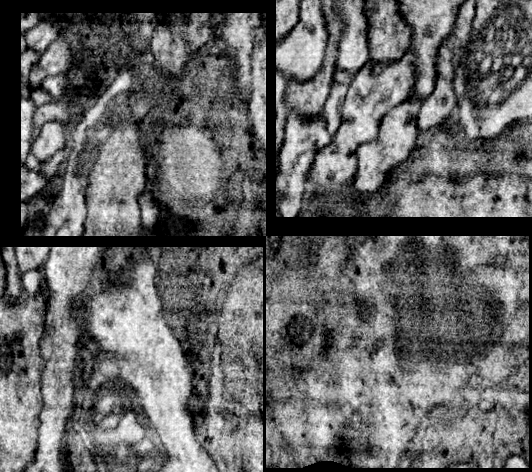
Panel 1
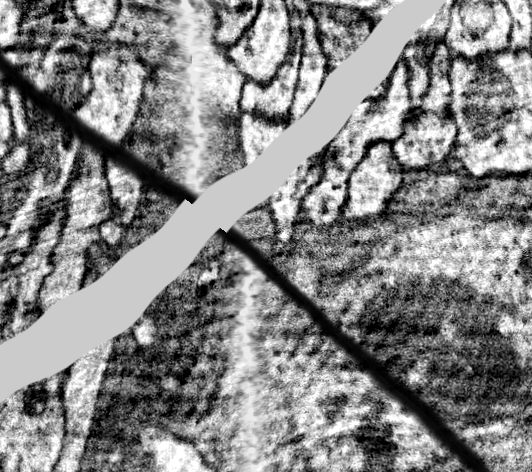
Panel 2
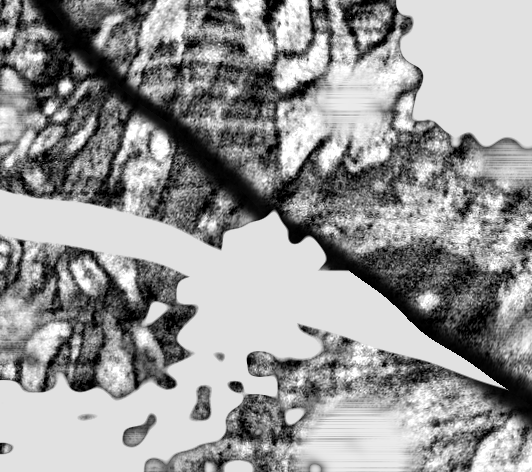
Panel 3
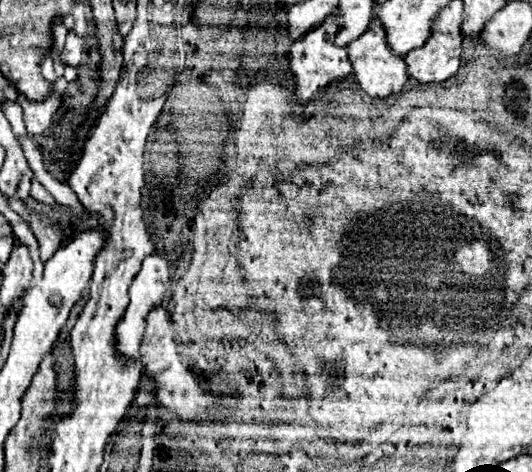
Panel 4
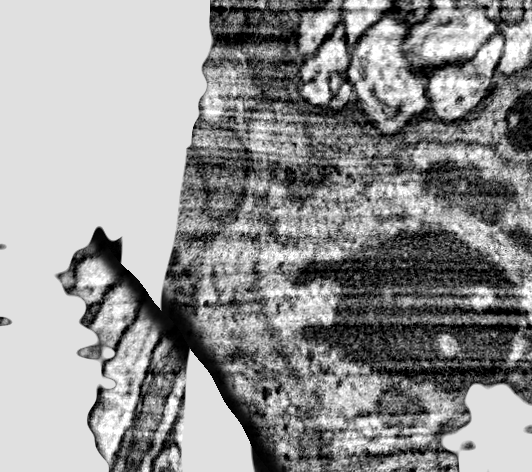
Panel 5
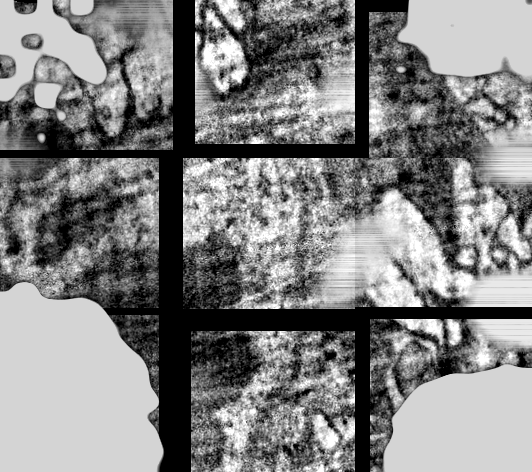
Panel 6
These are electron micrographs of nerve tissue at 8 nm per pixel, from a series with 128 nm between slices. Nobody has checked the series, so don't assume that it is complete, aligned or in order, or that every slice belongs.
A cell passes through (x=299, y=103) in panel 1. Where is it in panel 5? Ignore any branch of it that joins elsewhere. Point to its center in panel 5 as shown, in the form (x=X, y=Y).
(x=318, y=24)

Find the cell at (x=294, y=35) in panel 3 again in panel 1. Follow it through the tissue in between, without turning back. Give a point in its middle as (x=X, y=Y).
(x=300, y=55)

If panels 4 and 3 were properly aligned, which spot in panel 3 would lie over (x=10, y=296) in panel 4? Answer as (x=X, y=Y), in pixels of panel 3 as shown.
(x=11, y=347)

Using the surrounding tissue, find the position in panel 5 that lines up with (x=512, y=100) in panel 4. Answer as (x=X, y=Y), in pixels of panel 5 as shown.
(x=527, y=140)

